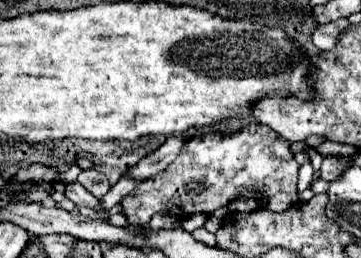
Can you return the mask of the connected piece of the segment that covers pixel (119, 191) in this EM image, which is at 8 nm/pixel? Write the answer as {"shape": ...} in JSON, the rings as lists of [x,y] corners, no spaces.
{"shape":[[[123,177],[123,179],[121,179],[117,185],[113,185],[111,191],[101,199],[101,205],[107,207],[107,209],[111,209],[115,203],[123,201],[123,197],[127,197],[127,193],[133,191],[139,183],[141,183],[141,181],[135,181],[135,179],[127,179],[127,177]]]}

